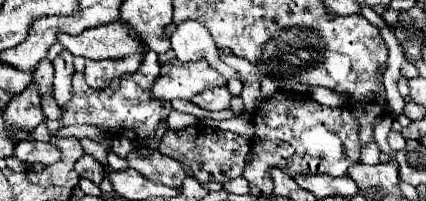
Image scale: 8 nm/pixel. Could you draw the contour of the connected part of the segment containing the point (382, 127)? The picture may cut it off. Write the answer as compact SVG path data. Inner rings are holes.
M380 116L380 120L376 122L376 128L374 128L374 140L378 142L378 148L392 158L394 156L394 150L386 142L386 136L390 132L390 124L392 124L392 118L390 116Z

